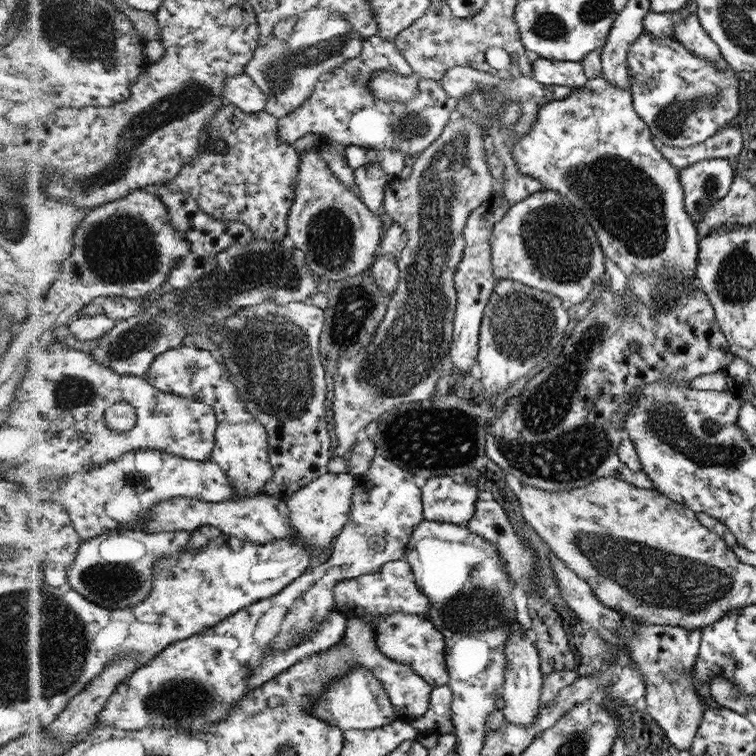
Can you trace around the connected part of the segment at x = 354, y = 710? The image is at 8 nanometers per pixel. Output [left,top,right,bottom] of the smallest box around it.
[313,664,397,732]

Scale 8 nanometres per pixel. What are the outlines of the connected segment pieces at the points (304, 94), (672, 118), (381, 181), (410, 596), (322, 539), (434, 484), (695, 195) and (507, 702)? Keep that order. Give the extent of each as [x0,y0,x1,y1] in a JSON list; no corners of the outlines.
[[246,5,363,118],[629,32,740,148],[353,165,389,211],[334,559,432,617],[285,471,356,554],[422,476,478,526],[680,159,736,222],[501,621,543,726]]

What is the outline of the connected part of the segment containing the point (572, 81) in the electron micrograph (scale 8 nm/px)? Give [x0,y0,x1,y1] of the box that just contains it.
[534,57,588,90]

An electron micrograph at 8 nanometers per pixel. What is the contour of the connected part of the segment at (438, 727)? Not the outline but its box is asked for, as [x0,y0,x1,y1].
[410,685,455,735]

